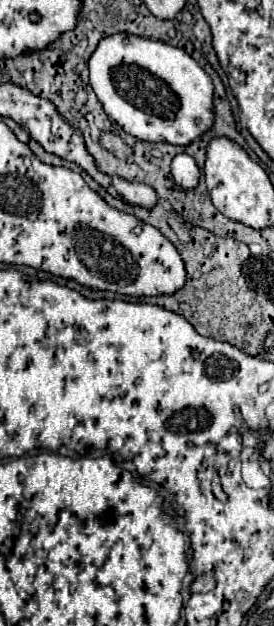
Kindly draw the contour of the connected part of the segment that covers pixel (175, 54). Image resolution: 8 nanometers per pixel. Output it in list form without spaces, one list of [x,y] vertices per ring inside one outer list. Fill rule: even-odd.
[[[118,32],[100,40],[88,58],[88,70],[90,86],[106,114],[138,140],[186,146],[212,128],[212,80],[182,48]]]

